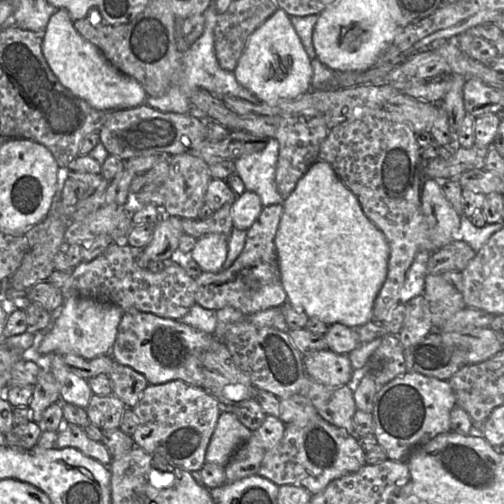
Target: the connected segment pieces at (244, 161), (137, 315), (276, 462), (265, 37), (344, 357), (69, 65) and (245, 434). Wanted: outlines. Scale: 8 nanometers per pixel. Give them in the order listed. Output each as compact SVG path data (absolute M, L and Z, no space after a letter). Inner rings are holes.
M268 138L265 148L234 160L235 173L242 179L245 189L255 192L263 207L284 204L285 198L278 192L275 173L279 156L279 141Z
M130 308L123 312L110 354L114 361L141 373L148 384L182 380L202 387L202 355L209 350L215 339L214 334L193 328L180 320Z
M321 416L311 419L305 426L285 425L282 439L274 448L265 451L257 473L277 486L303 487L314 495L334 479L357 472L366 464L358 437L326 422Z
M278 8L250 35L234 74L242 86L268 105L296 99L312 89L311 59L283 9Z
M329 349L311 351L303 356L304 368L311 379L327 386L344 386L354 382L353 369L347 354L337 354Z
M57 8L41 35L43 56L60 83L99 110L128 109L145 103L148 95L142 85L114 67L97 46L78 33L73 22L65 8Z
M221 411L205 453L205 463L225 466L237 448L253 434L231 412Z

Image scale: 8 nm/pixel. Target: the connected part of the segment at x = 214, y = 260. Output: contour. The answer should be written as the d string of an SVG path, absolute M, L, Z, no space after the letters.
M211 233L198 238L189 255L202 271L217 273L223 269L227 249L228 237Z

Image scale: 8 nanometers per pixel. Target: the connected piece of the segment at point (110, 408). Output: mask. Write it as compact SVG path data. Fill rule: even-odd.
M113 393L109 395L92 394L85 408L90 423L101 430L119 428L122 415L127 407Z

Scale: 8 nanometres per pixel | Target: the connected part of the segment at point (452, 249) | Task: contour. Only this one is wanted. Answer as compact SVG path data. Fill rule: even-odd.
M457 239L432 253L427 263L427 274L462 271L475 255L470 245Z

